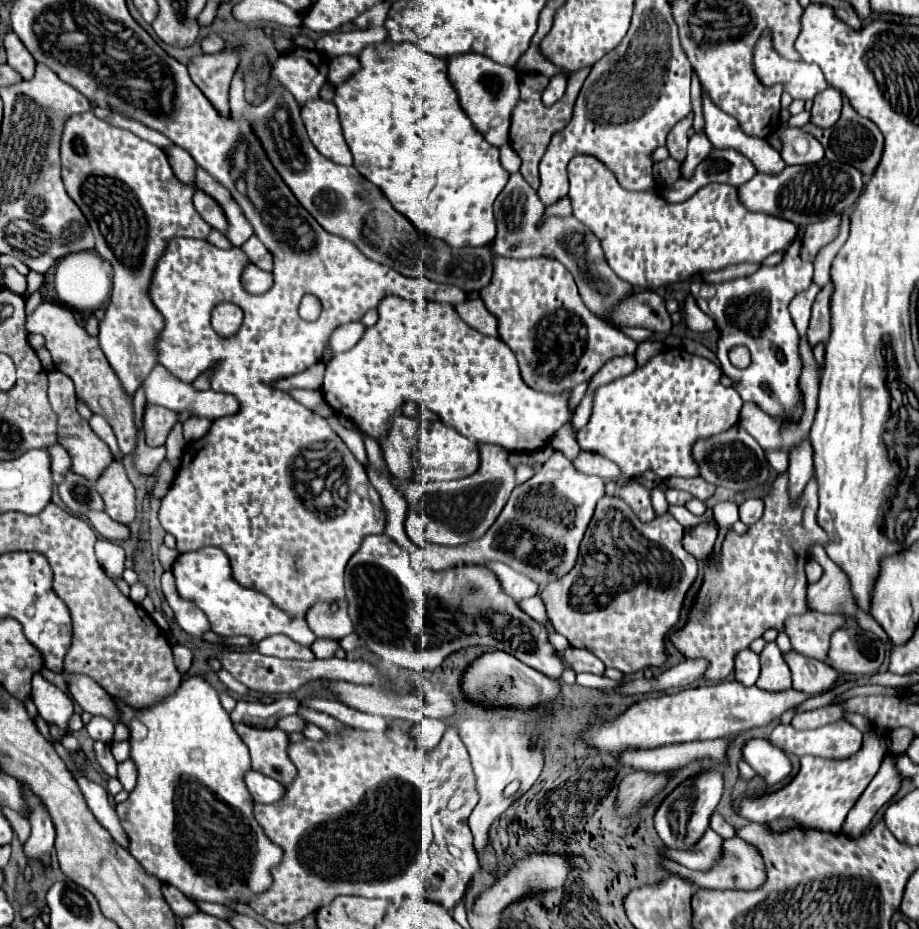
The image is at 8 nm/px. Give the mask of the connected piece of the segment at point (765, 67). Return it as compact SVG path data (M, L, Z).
M764 30L754 46L754 72L758 80L770 88L782 84L784 92L792 98L808 100L828 86L824 74L814 70L816 66L804 62L792 62L780 56L772 44L772 32Z

